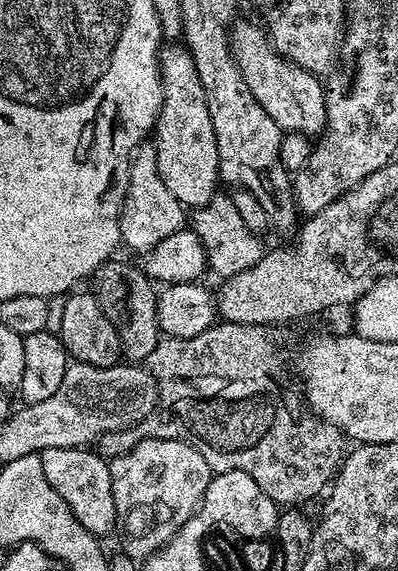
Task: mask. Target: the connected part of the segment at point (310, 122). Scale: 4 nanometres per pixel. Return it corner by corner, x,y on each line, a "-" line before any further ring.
235,20
229,27
231,55
256,100
286,133
321,134
326,126
326,95
319,74
309,73
276,52
267,30
250,21

